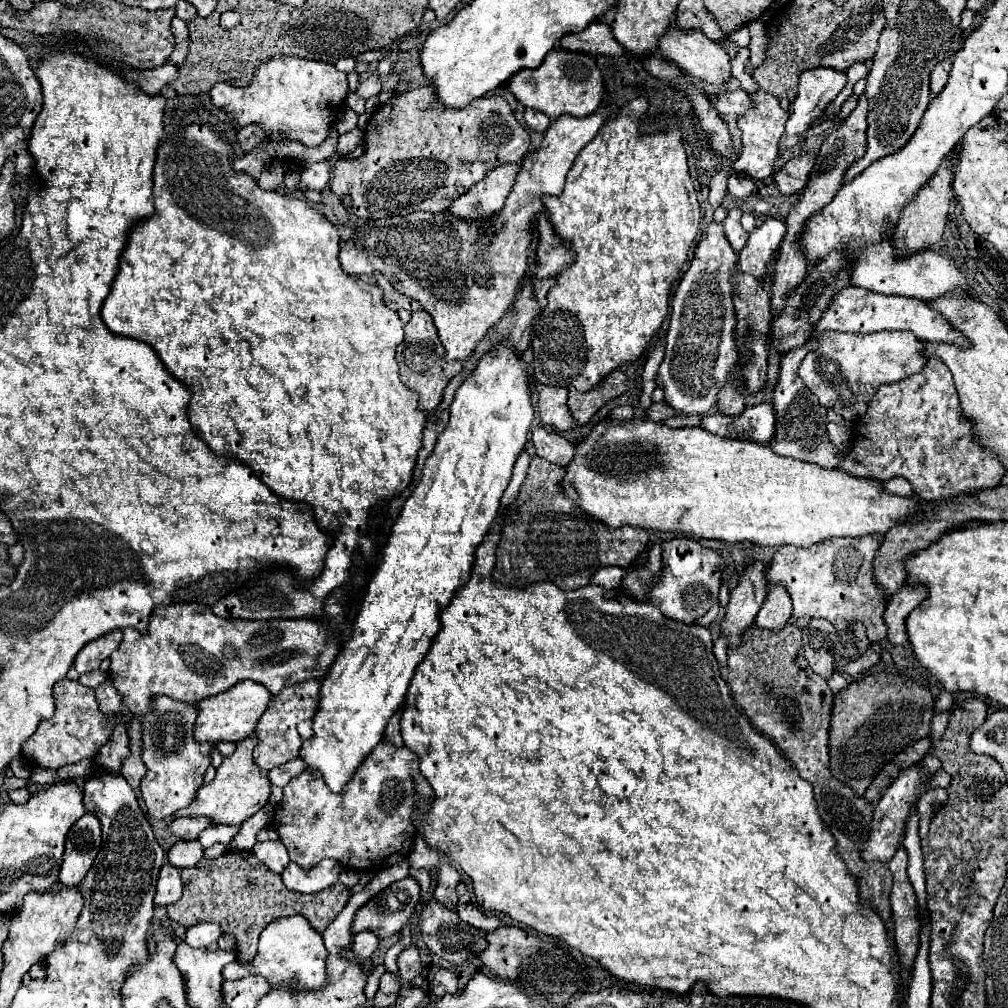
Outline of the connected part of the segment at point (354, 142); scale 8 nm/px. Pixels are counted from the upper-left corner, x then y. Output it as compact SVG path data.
M354 129L354 131L350 131L350 133L344 133L344 135L340 135L340 139L338 139L338 149L336 149L336 155L348 155L348 153L352 153L358 145L362 145L364 143L364 133L360 131L360 129Z

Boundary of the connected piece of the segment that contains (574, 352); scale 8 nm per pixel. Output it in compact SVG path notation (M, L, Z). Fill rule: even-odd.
M638 97L636 101L628 103L618 113L616 119L612 119L604 127L600 127L594 141L588 147L584 147L582 157L576 159L574 169L568 175L568 181L564 185L562 195L560 197L544 197L544 205L546 205L546 211L550 215L550 221L552 221L554 229L558 229L558 235L566 237L574 245L574 251L576 251L574 265L570 269L566 269L566 273L562 273L562 277L556 277L558 285L554 289L550 289L548 305L538 315L538 321L534 321L534 337L532 337L534 361L532 361L532 367L534 367L534 379L544 383L544 385L554 385L554 387L574 385L580 393L586 393L586 391L594 389L608 373L612 373L622 363L636 361L650 347L652 337L660 331L660 325L668 315L670 289L676 283L676 279L678 279L678 275L680 275L680 271L682 271L682 267L688 259L690 243L698 235L701 219L700 204L698 197L696 197L696 189L694 189L692 179L690 179L690 173L688 173L688 155L684 151L680 131L678 129L668 129L668 131L662 131L662 133L656 133L656 135L640 133L638 127L640 127L640 121L642 121L642 115L646 113L646 109L648 109L648 99ZM600 235L602 235L602 249L600 249L600 245L596 245Z

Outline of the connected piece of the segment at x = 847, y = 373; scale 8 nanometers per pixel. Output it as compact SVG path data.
M878 331L878 333L832 333L830 335L814 335L814 339L820 341L822 349L808 353L798 369L798 375L804 379L806 387L818 397L818 401L824 407L834 409L838 415L842 415L848 421L856 421L866 413L866 407L870 403L870 397L876 393L876 389L884 383L894 383L904 377L910 377L918 373L928 357L922 353L922 343L910 333L910 331Z

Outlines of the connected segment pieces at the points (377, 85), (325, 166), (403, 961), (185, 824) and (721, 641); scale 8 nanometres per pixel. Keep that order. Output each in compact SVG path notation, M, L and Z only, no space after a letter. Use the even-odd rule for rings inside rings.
M372 75L372 77L364 79L364 81L360 81L360 87L358 87L356 93L360 97L364 97L364 99L370 99L370 97L378 95L380 91L382 91L382 79L378 75Z
M328 161L308 165L308 167L302 171L300 189L322 191L322 189L328 185L328 181L330 181L330 173L332 173L332 165L330 165Z
M408 947L398 955L398 971L400 971L400 979L404 983L412 981L414 977L420 975L422 971L422 963L420 963L420 953L418 947Z
M194 817L194 819L174 819L170 823L170 831L180 837L180 839L198 839L198 835L206 829L212 827L210 819L206 817Z
M720 635L720 637L715 640L713 653L719 662L727 661L727 639L724 635Z

